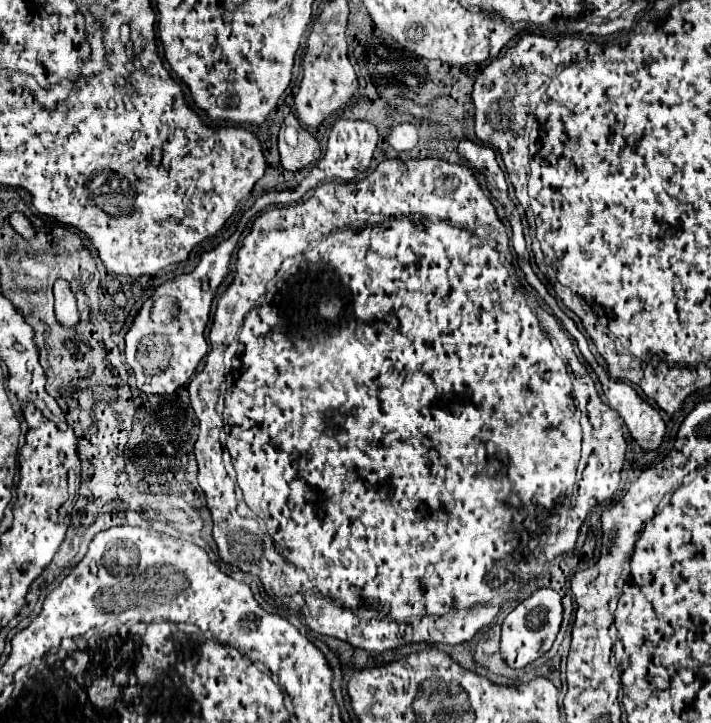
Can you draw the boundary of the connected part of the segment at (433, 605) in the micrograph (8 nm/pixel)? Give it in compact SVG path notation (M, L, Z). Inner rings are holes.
M432 157L408 159L406 163L400 163L400 159L382 161L376 171L360 181L326 181L316 187L308 201L288 207L272 207L270 211L262 213L254 221L250 235L244 239L238 251L234 281L216 303L206 365L198 375L192 377L188 385L192 409L200 419L198 441L194 445L198 461L198 485L208 499L220 557L226 563L260 577L264 591L270 597L282 599L288 605L298 605L300 613L304 615L304 623L312 631L342 639L352 647L374 653L396 649L406 643L424 641L434 645L458 645L470 641L482 627L494 621L502 603L512 601L528 581L542 573L542 567L548 561L574 549L578 529L588 511L612 500L618 491L620 469L624 465L626 453L622 419L598 397L594 381L576 357L572 339L562 329L558 319L540 311L538 321L534 313L534 301L530 301L524 295L526 291L520 289L520 283L512 275L508 261L510 251L506 227L498 219L496 209L486 197L474 171L466 165ZM228 339L230 357L224 373L222 347L228 343ZM222 381L226 383L224 397L228 397L228 401L224 409L220 409L220 419L216 413L216 401ZM510 407L522 407L522 413L518 411L514 421L506 423L504 415Z

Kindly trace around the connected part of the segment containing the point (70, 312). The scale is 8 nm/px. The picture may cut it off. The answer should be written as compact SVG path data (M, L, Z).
M58 279L58 285L54 287L54 297L56 297L56 317L64 327L76 327L78 325L78 309L76 309L76 299L68 285Z

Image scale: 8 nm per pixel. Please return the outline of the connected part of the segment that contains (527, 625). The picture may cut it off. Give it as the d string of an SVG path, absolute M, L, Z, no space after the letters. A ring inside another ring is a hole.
M542 587L534 591L528 599L524 599L506 619L502 625L502 643L500 643L500 655L502 659L514 667L522 669L526 663L536 661L542 657L554 643L558 629L562 623L562 597L550 587Z

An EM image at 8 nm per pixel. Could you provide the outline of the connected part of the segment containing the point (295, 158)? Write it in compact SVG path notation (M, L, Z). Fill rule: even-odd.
M288 113L280 131L280 141L278 141L278 149L280 149L280 157L282 157L282 165L290 171L298 171L310 163L314 163L320 157L320 143L316 139L314 133L306 131L302 127L302 123L294 117L294 113ZM286 125L294 125L300 131L300 139L296 147L290 147L284 139L284 127Z

